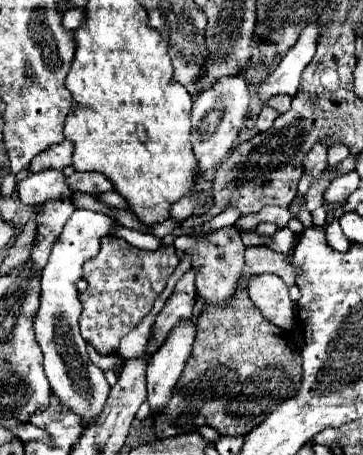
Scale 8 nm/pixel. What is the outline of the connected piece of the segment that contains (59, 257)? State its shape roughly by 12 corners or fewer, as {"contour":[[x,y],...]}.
{"contour":[[75,210],[41,274],[37,344],[85,424],[111,386],[79,334],[75,282],[117,226]]}

